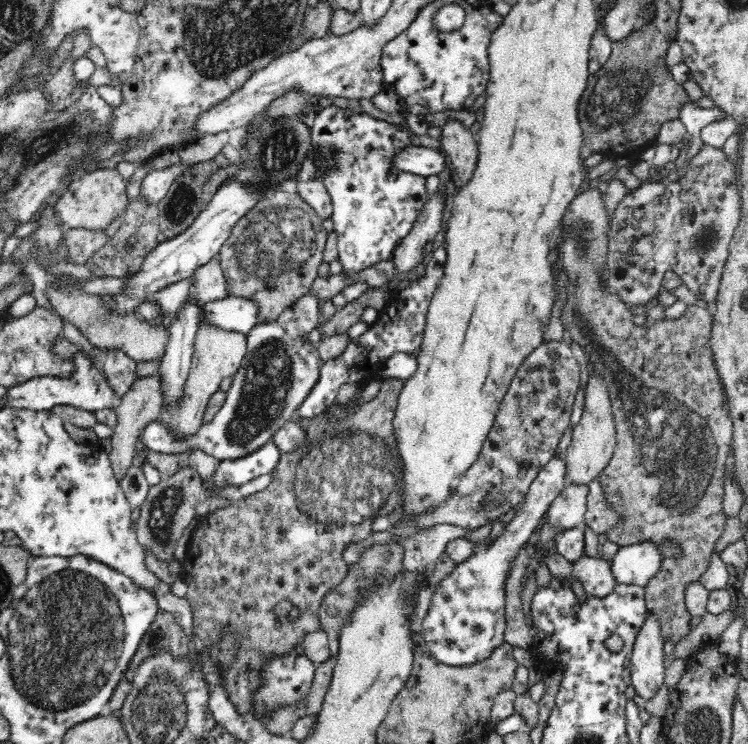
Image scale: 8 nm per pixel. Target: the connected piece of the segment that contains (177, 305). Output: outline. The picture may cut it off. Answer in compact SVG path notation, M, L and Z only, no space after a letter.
M213 257L206 265L201 265L189 278L170 282L158 288L145 302L156 304L163 313L175 315L184 306L204 308L214 300L224 300L230 296L224 269L218 257Z

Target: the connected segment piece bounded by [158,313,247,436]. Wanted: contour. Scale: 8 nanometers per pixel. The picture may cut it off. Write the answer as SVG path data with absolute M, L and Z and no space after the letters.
M205 314L198 317L198 330L194 338L194 352L191 358L191 368L188 380L183 390L183 397L179 400L179 407L174 411L170 407L161 409L161 422L173 434L194 434L203 425L202 414L210 400L210 396L219 389L224 378L236 375L242 359L247 353L247 335L244 332L226 330L205 320Z

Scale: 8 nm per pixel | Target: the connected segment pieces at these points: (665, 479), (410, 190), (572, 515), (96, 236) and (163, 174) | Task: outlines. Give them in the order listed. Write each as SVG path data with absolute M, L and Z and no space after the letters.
M592 190L583 192L582 194L579 194L576 196L576 200L572 201L570 203L570 206L565 210L565 215L563 216L561 220L561 224L565 224L566 226L566 233L564 233L564 242L562 242L562 246L560 246L560 265L568 271L568 275L570 275L570 281L569 285L567 286L568 288L568 302L566 302L566 306L564 306L564 314L562 314L561 319L562 322L564 323L564 326L566 330L568 330L568 336L570 341L575 341L582 349L583 352L586 355L586 360L594 365L594 369L596 373L602 373L602 377L606 379L606 386L608 387L609 390L609 395L611 403L612 403L612 408L613 408L613 415L614 415L614 420L615 423L617 424L617 444L616 448L614 448L614 452L612 456L610 456L610 460L608 460L608 464L598 472L598 479L600 481L600 484L602 485L602 490L605 492L607 501L614 506L614 509L624 517L622 524L619 524L618 526L615 526L612 528L612 530L609 530L607 532L607 540L613 540L614 542L617 542L621 547L622 546L628 546L628 544L638 544L638 542L642 542L642 540L653 540L658 546L660 546L660 549L662 551L661 544L663 542L677 542L678 547L680 548L681 555L680 557L664 557L663 558L663 564L660 567L660 570L648 581L648 584L645 584L645 601L646 601L646 608L647 610L653 610L660 619L661 622L661 629L663 632L663 637L665 638L666 641L672 641L674 643L677 643L682 636L686 636L688 632L690 632L690 623L688 623L688 620L690 620L691 616L690 613L688 613L688 609L686 609L685 605L685 600L684 600L684 588L686 588L686 584L688 582L698 582L700 580L699 576L702 576L704 572L706 572L706 569L710 566L711 563L711 556L714 554L714 544L716 544L716 541L720 536L722 536L722 531L724 530L724 525L726 522L726 516L723 515L723 508L722 508L722 498L725 493L725 472L727 471L727 466L726 464L728 463L729 459L729 453L731 452L731 436L732 436L732 419L726 415L726 409L722 407L722 404L724 404L724 391L722 391L722 383L718 382L719 377L718 377L718 372L716 371L715 364L714 364L714 359L712 359L712 351L710 351L710 345L708 345L708 342L710 342L710 334L711 334L711 328L713 325L712 321L712 316L708 314L708 310L706 307L700 303L696 304L695 306L685 306L685 311L681 314L680 318L674 319L674 320L663 320L663 319L658 319L655 321L653 324L653 327L651 328L643 328L642 325L638 326L638 324L634 324L634 307L628 307L620 298L615 296L613 291L609 287L606 287L606 285L602 285L602 276L605 277L605 271L606 271L606 262L607 262L607 252L608 252L608 232L610 229L610 220L608 220L608 213L606 213L606 209L604 208L604 201L603 201L603 194L597 190Z
M333 105L322 108L316 116L311 129L312 153L320 158L314 162L318 178L325 184L332 203L334 232L338 235L339 261L343 272L352 275L361 272L382 260L391 260L394 250L402 240L410 234L418 215L422 212L429 198L426 193L426 177L411 172L404 172L393 164L395 156L412 146L412 131L400 130L386 120L378 120L370 114L353 111L351 108L342 110Z
M588 484L566 485L548 508L548 519L540 529L539 546L555 547L554 536L562 528L576 528L585 522L587 512Z
M71 228L65 231L66 243L70 249L70 258L68 262L74 265L85 265L96 251L108 242L106 229L90 230L86 228Z
M172 165L165 169L151 171L143 180L139 196L142 203L146 205L156 205L162 200L170 188L170 184L176 180L176 176L184 170L184 165Z

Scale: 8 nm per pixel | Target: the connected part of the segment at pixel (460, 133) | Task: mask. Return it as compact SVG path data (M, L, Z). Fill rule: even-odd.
M448 120L446 125L442 126L440 148L448 154L449 162L461 184L466 184L474 174L476 160L478 160L477 141L472 131L460 120Z

